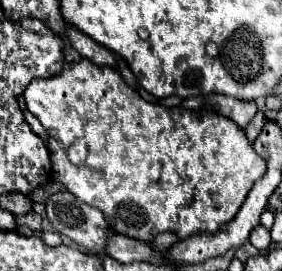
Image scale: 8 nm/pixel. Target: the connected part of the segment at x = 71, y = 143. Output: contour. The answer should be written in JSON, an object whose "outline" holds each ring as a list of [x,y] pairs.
{"outline":[[[81,59],[75,63],[65,63],[61,73],[49,79],[33,79],[29,83],[29,87],[23,93],[27,109],[41,121],[41,125],[45,127],[47,135],[49,135],[49,151],[51,147],[55,149],[51,153],[51,165],[53,171],[57,175],[57,179],[81,201],[97,207],[103,215],[105,221],[109,223],[109,229],[113,233],[119,235],[127,235],[133,239],[141,239],[143,243],[151,243],[155,235],[163,233],[163,231],[171,231],[177,233],[179,239],[187,239],[189,235],[195,233],[213,233],[217,231],[217,227],[221,227],[221,223],[229,223],[229,219],[233,219],[233,215],[237,215],[241,203],[245,201],[245,195],[249,193],[249,187],[253,187],[253,183],[257,179],[261,179],[261,175],[265,173],[265,161],[255,153],[253,145],[247,141],[243,129],[233,123],[231,119],[217,115],[213,111],[209,113],[199,113],[199,111],[183,111],[183,107],[163,107],[163,105],[153,105],[149,101],[145,101],[139,93],[135,93],[125,81],[123,77],[111,69],[111,67],[99,67],[95,63],[89,63],[89,59]]]}

